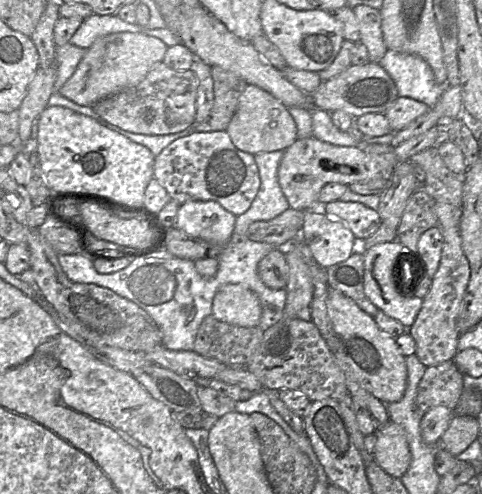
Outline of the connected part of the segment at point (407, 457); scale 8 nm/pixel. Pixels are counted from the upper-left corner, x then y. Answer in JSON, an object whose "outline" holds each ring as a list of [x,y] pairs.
{"outline":[[[391,420],[378,427],[375,462],[389,475],[402,478],[410,467],[412,454],[404,429]]]}

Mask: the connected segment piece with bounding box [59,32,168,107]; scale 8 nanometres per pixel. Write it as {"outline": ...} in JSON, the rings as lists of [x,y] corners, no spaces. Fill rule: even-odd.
{"outline":[[[119,32],[98,38],[86,51],[60,94],[81,106],[93,107],[100,100],[138,85],[151,68],[163,61],[168,47],[160,39],[144,33]]]}

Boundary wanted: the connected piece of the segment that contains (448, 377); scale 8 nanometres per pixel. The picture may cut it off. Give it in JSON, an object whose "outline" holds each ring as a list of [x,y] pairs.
{"outline":[[[453,361],[427,367],[418,386],[416,407],[423,415],[437,406],[453,410],[463,389],[463,375]]]}

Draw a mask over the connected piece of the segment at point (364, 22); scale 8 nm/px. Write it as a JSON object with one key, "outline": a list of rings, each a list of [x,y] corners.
{"outline":[[[357,5],[352,10],[359,23],[359,42],[366,46],[369,62],[379,63],[387,51],[381,29],[380,11],[365,5]]]}

